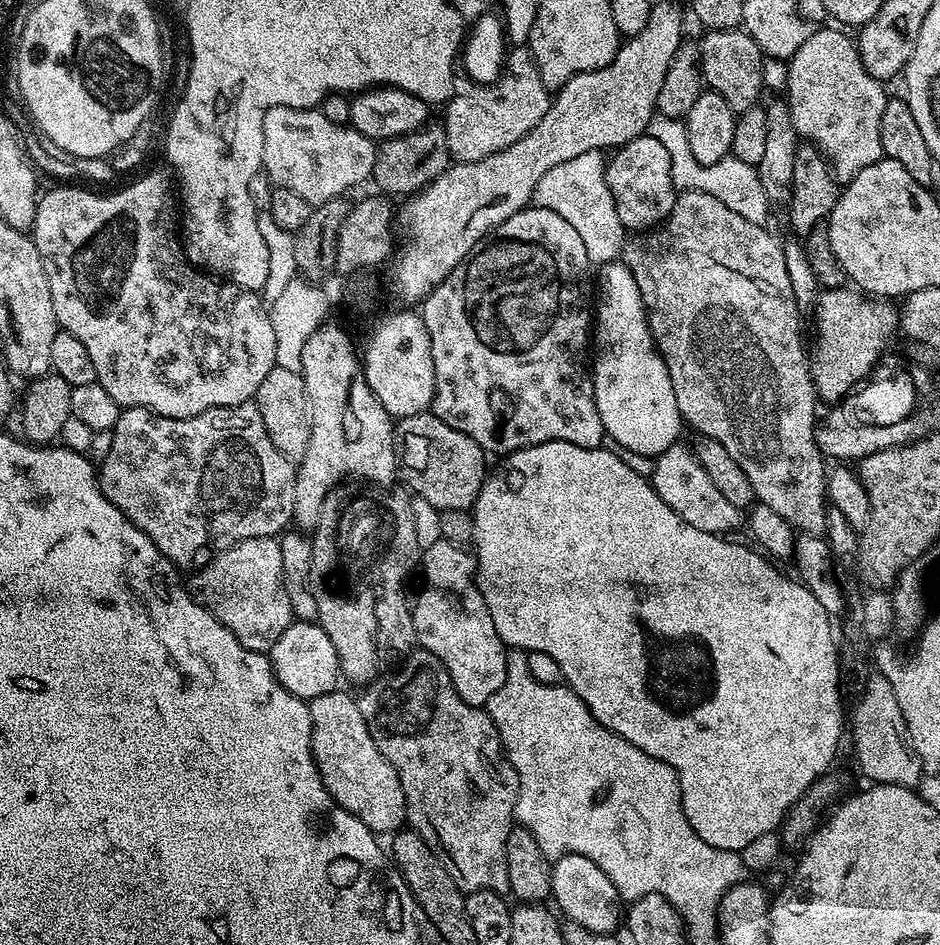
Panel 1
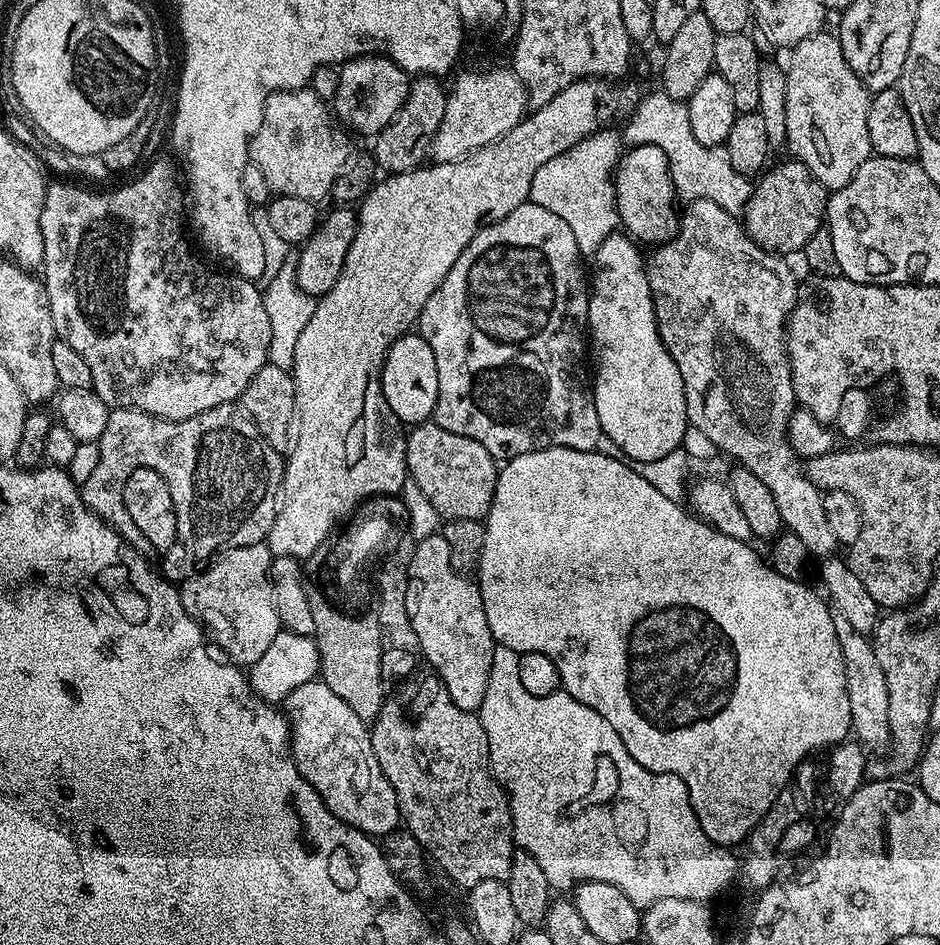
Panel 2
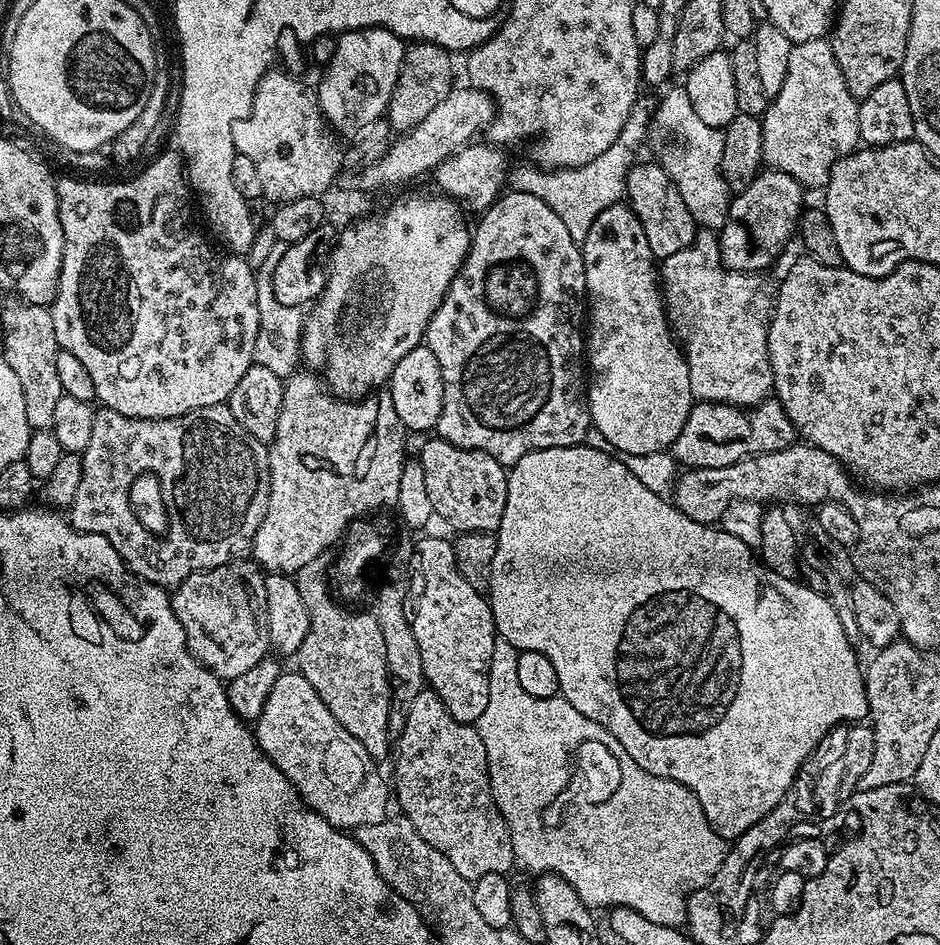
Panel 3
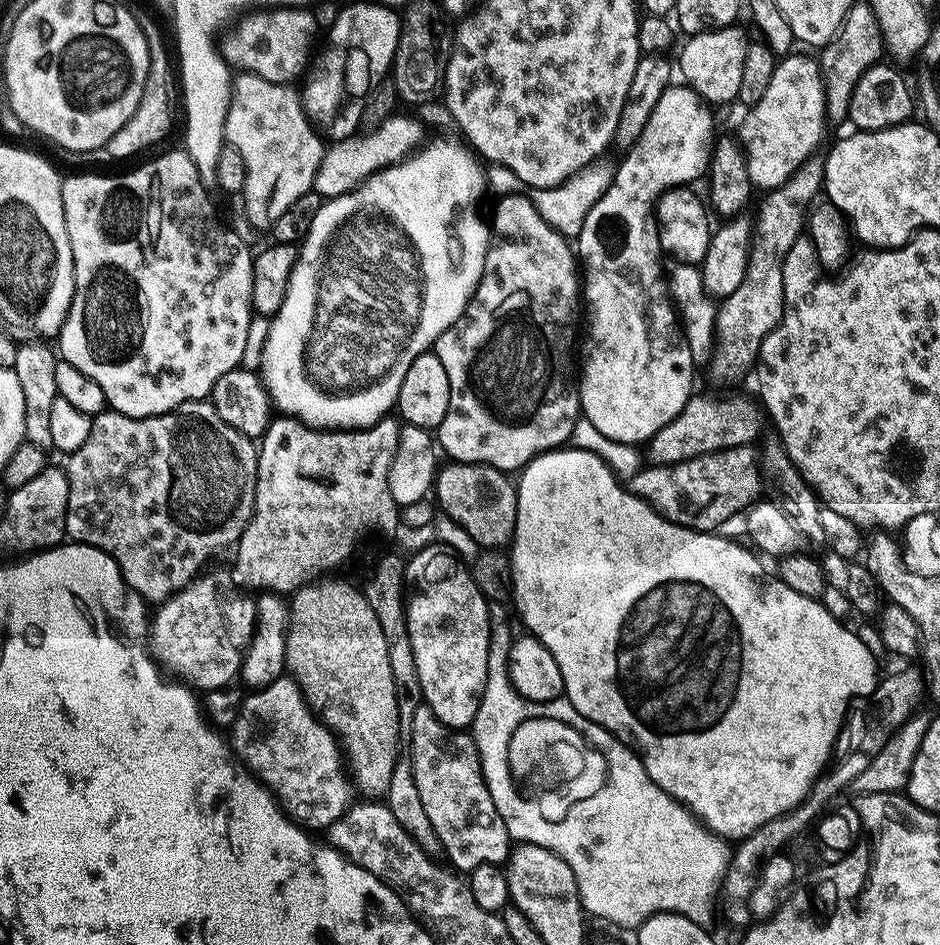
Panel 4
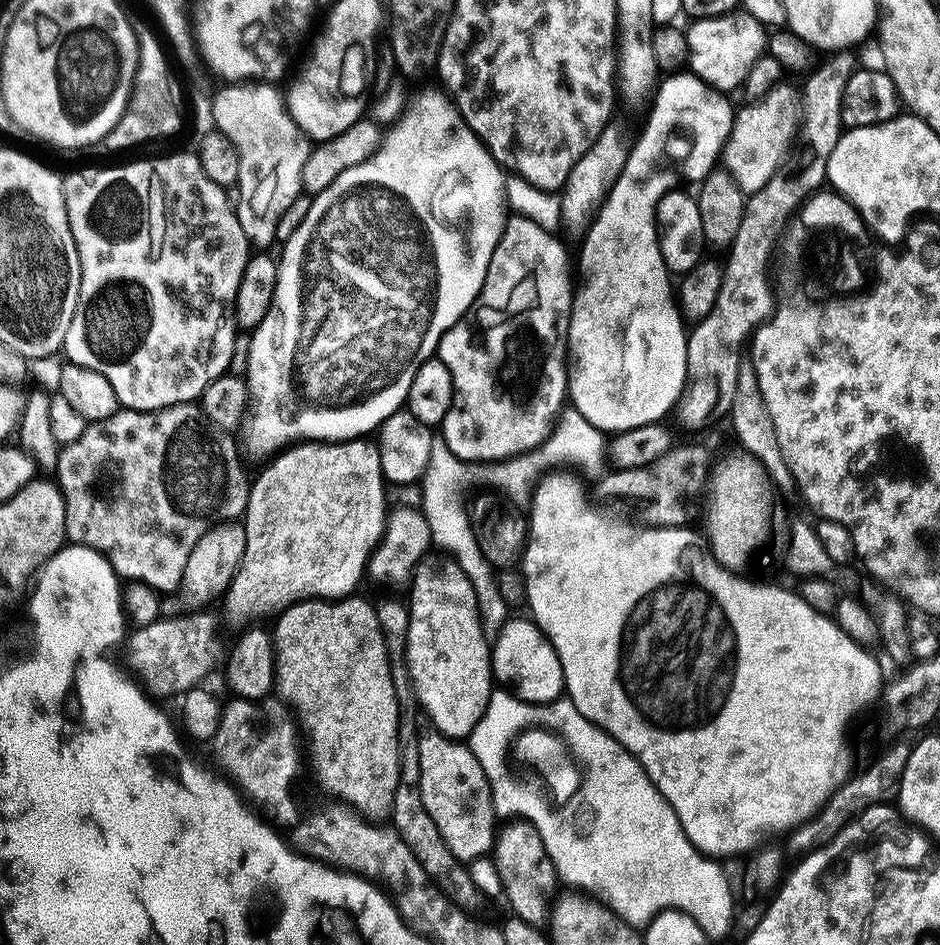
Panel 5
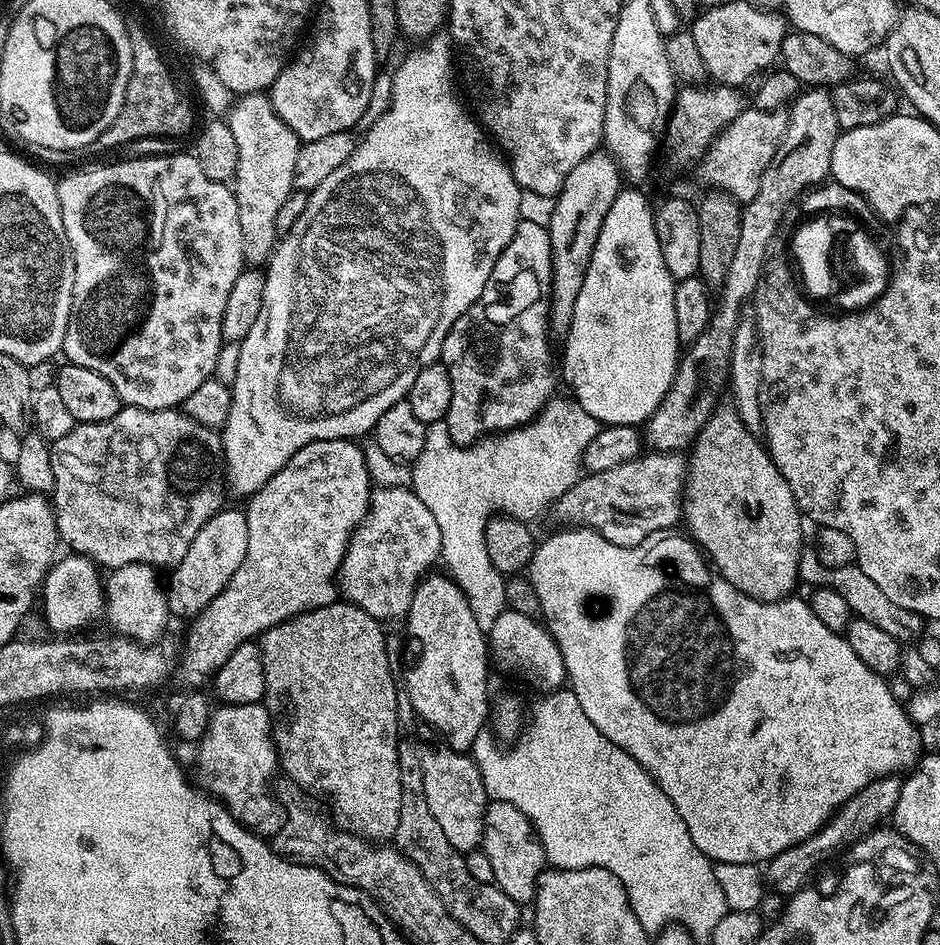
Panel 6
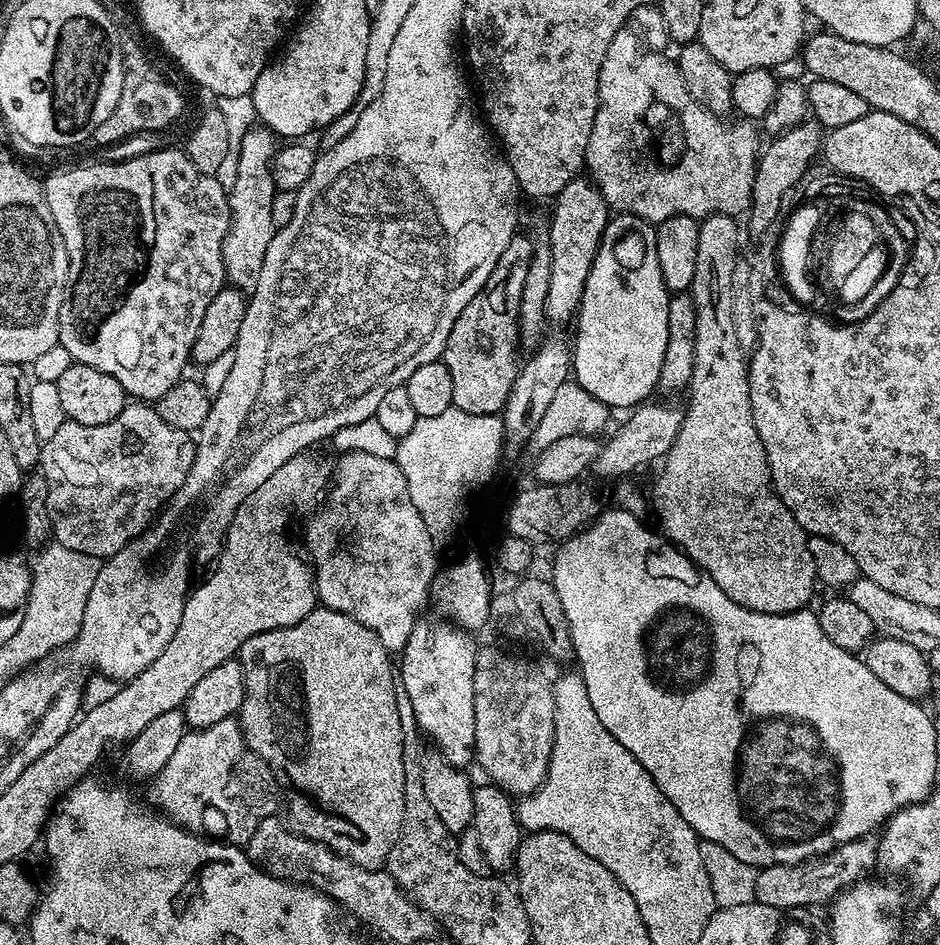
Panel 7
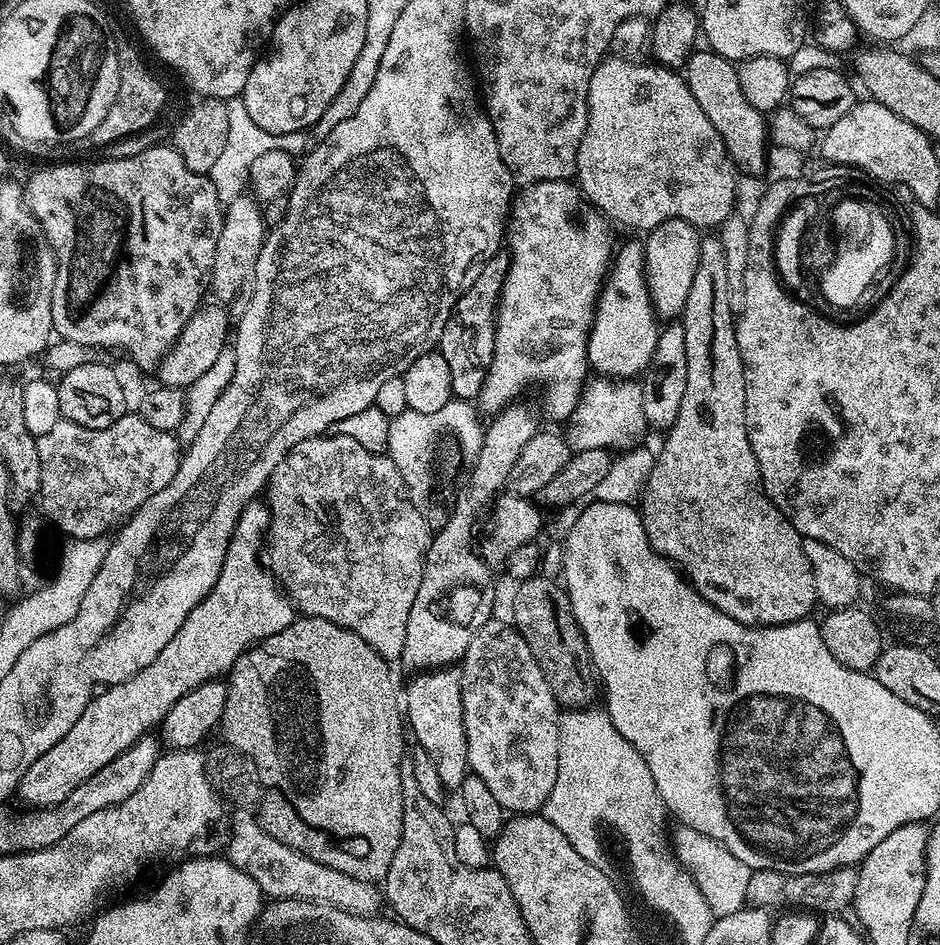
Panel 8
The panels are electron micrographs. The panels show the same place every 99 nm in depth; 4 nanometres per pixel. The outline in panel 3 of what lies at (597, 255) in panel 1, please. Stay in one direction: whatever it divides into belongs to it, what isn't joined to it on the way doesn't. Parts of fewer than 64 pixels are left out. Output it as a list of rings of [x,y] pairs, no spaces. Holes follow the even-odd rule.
[[[641,94],[630,110],[630,118],[626,118],[626,126],[622,126],[622,134],[618,134],[618,138],[610,142],[609,148],[602,150],[602,154],[598,154],[598,158],[594,158],[592,162],[586,162],[577,168],[551,170],[539,166],[513,167],[508,173],[507,187],[513,192],[534,194],[534,198],[542,198],[542,202],[546,202],[546,206],[550,206],[550,210],[554,210],[554,214],[562,218],[566,230],[570,230],[570,238],[574,238],[576,244],[583,245],[594,218],[598,218],[602,210],[625,199],[628,190],[628,171],[637,163],[636,151],[649,135],[660,99],[661,97],[656,94],[655,96]]]

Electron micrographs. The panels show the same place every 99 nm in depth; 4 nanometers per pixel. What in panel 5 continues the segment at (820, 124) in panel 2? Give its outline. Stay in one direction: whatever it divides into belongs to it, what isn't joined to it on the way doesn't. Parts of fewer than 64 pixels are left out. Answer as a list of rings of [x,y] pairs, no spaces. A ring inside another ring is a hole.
[[[781,82],[760,100],[753,100],[743,105],[745,108],[735,113],[732,132],[722,153],[727,170],[746,193],[761,192],[774,178],[781,164],[789,159],[788,151],[792,143],[798,140],[802,132],[802,96],[792,84]]]

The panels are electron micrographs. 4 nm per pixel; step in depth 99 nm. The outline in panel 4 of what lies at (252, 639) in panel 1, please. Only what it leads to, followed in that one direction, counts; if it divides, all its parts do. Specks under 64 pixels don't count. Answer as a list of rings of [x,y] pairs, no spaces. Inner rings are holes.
[[[231,571],[208,572],[192,580],[185,588],[155,609],[150,620],[150,646],[165,669],[178,672],[193,689],[226,688],[240,676],[246,649],[256,631],[256,601],[236,583]]]

